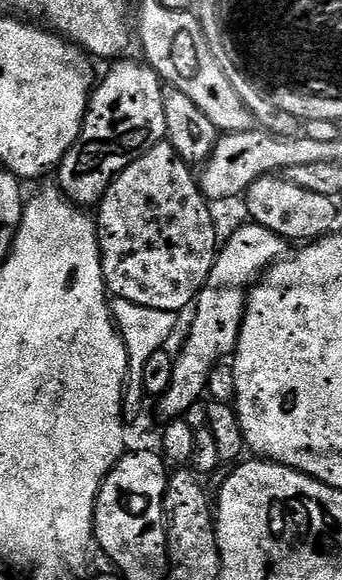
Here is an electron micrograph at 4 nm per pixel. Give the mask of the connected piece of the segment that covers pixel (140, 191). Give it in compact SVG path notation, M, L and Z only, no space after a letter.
M158 143L149 153L137 157L133 165L111 182L97 205L101 269L108 292L114 298L133 301L133 305L145 305L149 309L176 313L182 313L186 307L188 310L213 269L221 243L210 206L207 196L199 189L196 172L180 157L172 143Z

